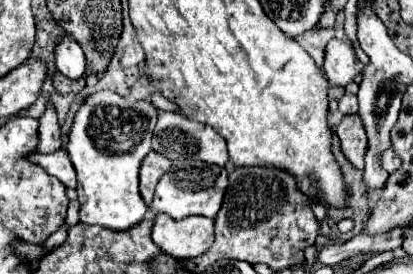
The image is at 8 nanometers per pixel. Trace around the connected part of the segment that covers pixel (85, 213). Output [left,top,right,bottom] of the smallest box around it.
[65,90,157,232]

